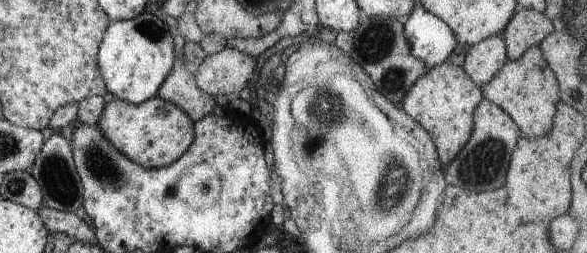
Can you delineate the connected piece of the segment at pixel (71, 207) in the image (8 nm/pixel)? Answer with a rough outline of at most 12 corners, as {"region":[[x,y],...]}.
{"region":[[54,132],[26,171],[45,206],[83,205],[70,142]]}

